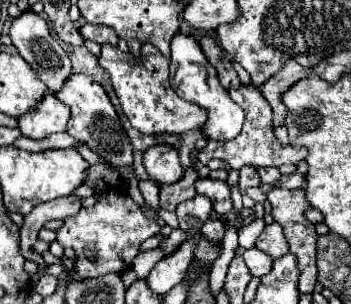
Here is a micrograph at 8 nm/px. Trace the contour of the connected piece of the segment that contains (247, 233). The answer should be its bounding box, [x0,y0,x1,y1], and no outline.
[239,219,265,247]

